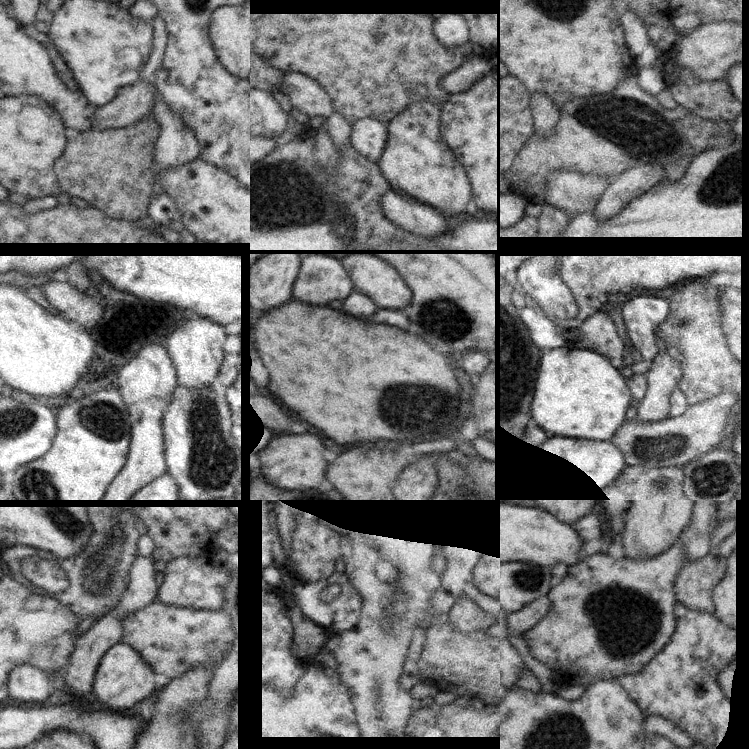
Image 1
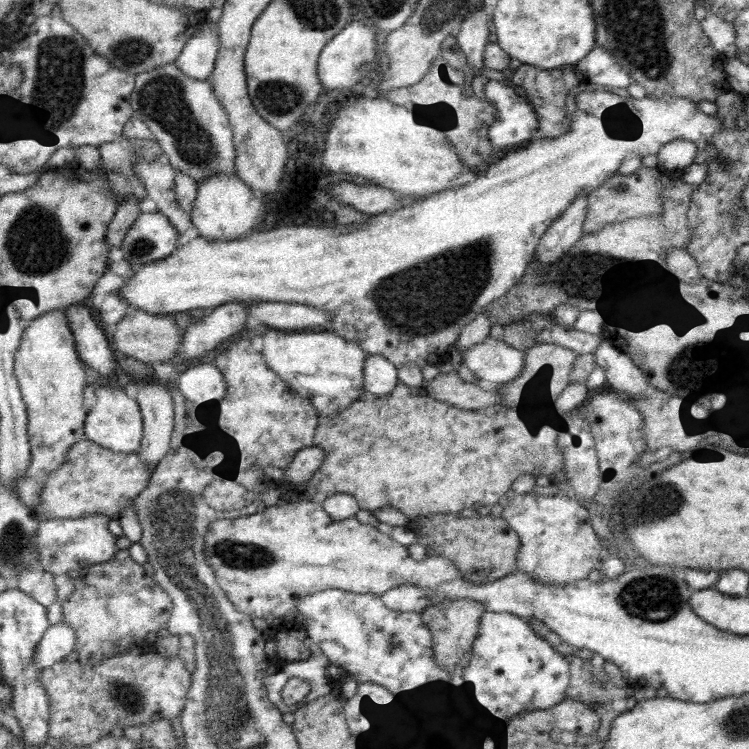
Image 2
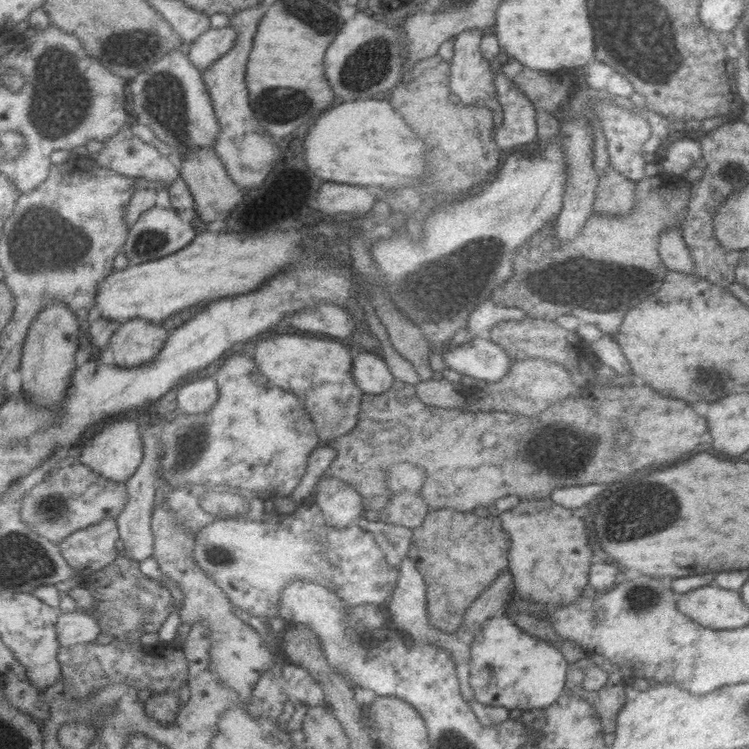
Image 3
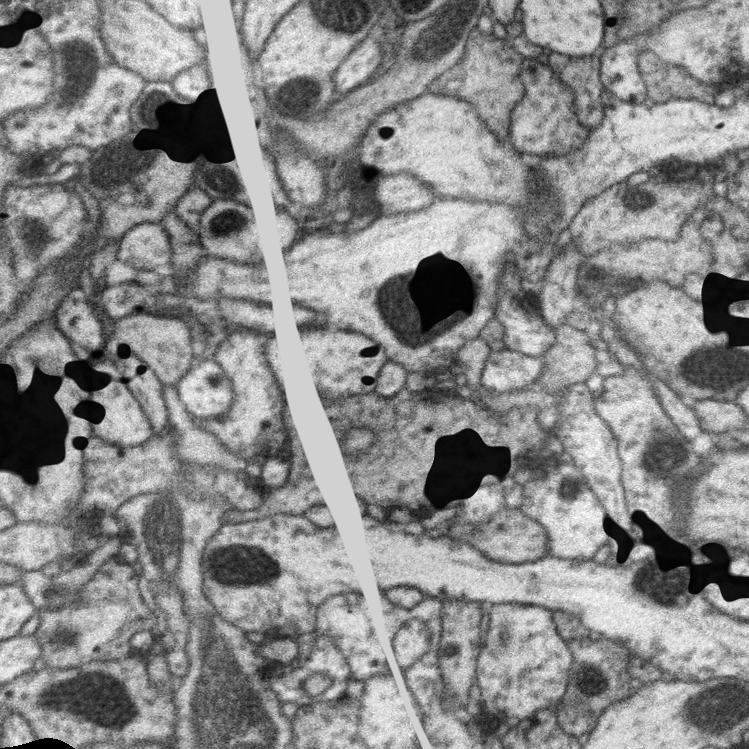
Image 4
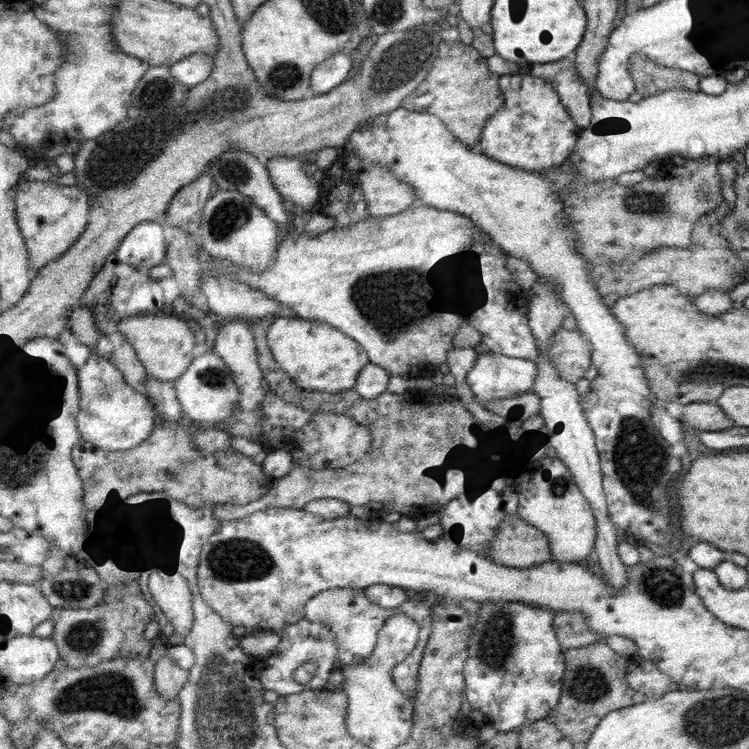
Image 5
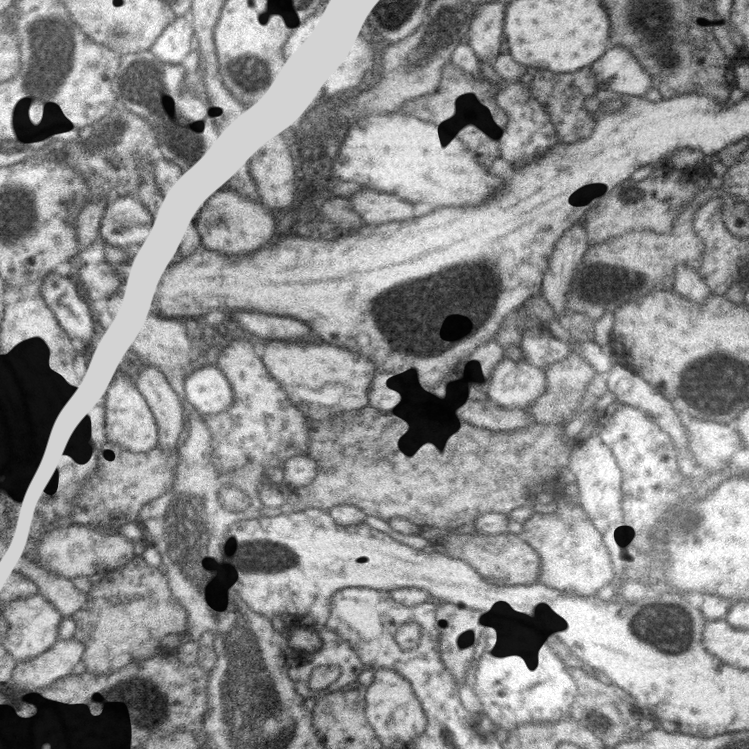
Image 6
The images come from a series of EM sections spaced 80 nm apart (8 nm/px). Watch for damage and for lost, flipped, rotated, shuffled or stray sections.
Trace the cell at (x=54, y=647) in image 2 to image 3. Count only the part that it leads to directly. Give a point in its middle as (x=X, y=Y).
(x=78, y=628)

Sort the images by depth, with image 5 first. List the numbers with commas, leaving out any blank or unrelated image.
5, 4, 6, 2, 1, 3

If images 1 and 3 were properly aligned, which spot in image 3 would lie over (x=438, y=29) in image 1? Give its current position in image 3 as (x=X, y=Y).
(x=351, y=503)

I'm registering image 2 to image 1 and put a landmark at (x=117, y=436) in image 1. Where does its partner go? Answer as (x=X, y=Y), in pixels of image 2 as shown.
(x=262, y=90)

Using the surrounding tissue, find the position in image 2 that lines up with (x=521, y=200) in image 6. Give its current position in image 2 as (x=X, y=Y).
(x=509, y=192)

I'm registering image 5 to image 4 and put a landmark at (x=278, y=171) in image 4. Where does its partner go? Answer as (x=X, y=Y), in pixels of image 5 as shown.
(x=262, y=160)

